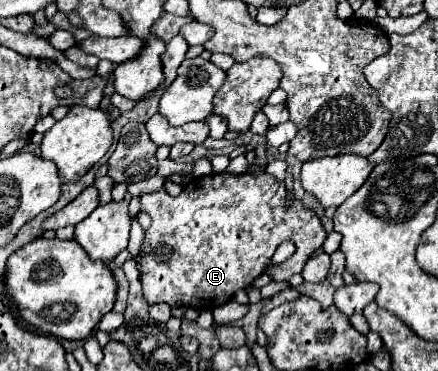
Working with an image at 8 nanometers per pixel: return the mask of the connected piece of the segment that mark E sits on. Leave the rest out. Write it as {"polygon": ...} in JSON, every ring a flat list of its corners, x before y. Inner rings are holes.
{"polygon":[[221,172,221,174,211,174,211,176,201,176,201,178,193,178,189,184,185,184,183,192,179,196,169,196,165,190,159,190,159,192,153,192,153,194,146,194,140,198,141,210,147,212,151,216,151,226,145,230,145,238,143,238,143,244,141,244,141,252,139,252,139,258,137,258,137,270,139,270,139,278,141,278,141,286,143,286,143,298,149,302,149,304,159,304,159,302,167,302,171,308,175,306,185,306,185,308,199,308,199,310,213,310,217,306,221,306,223,302,231,300,233,294,237,290,243,290,243,288,249,288,253,284,253,280,265,272,265,268,269,266,271,262,271,256,273,252,277,250,277,246,285,240,291,240,295,246,297,246,297,252,283,264,275,266,273,268,273,280,283,280,287,282,293,274,299,274,303,264,309,260,309,256,321,248,323,240,327,238,327,232,323,230,317,214,313,210,307,210,303,208,301,202,293,202,293,206,289,210,285,210,285,186,279,184,271,174,263,172,263,174,229,174,229,172]]}

